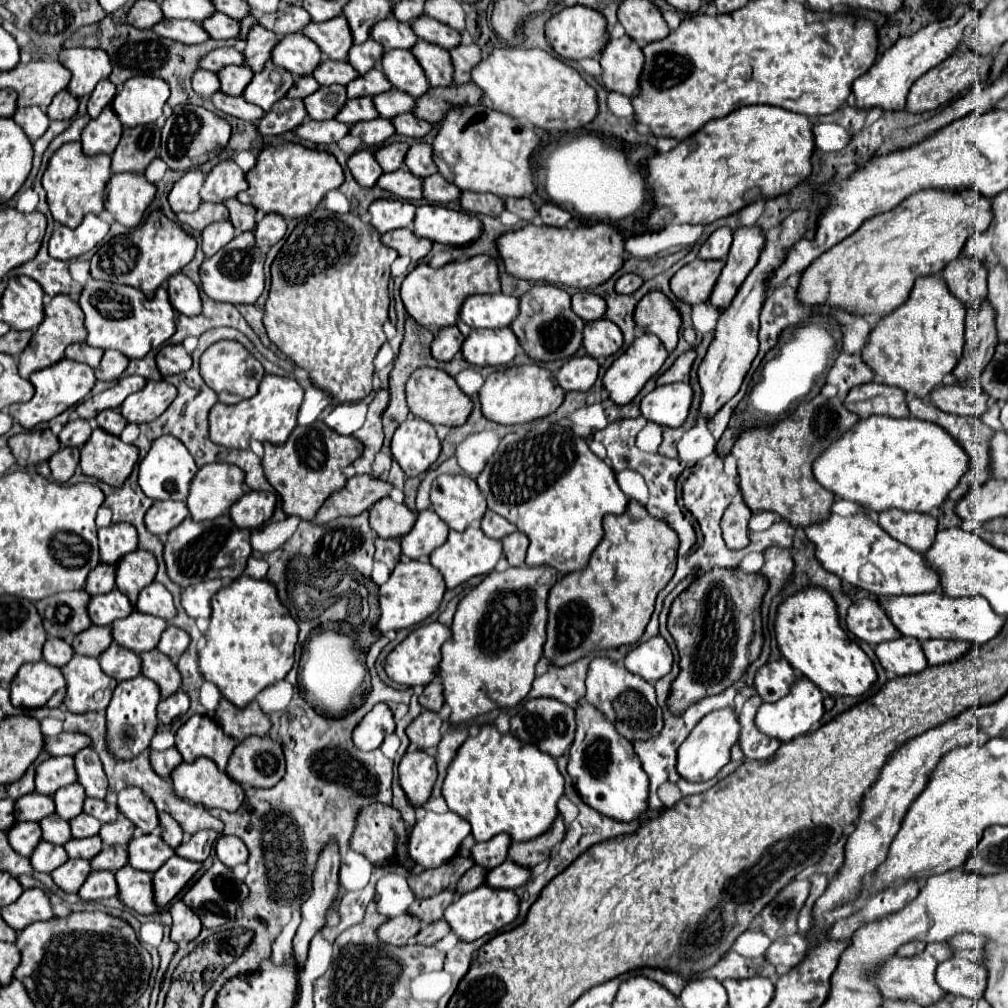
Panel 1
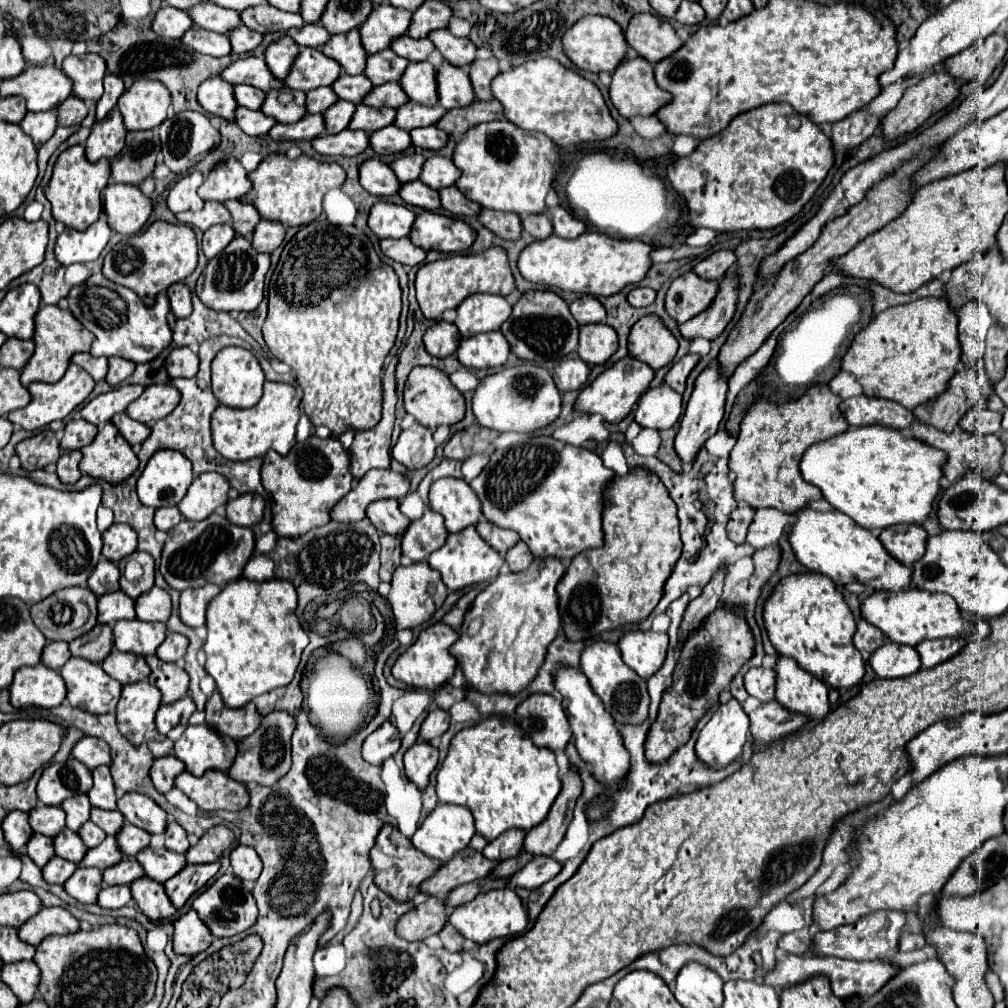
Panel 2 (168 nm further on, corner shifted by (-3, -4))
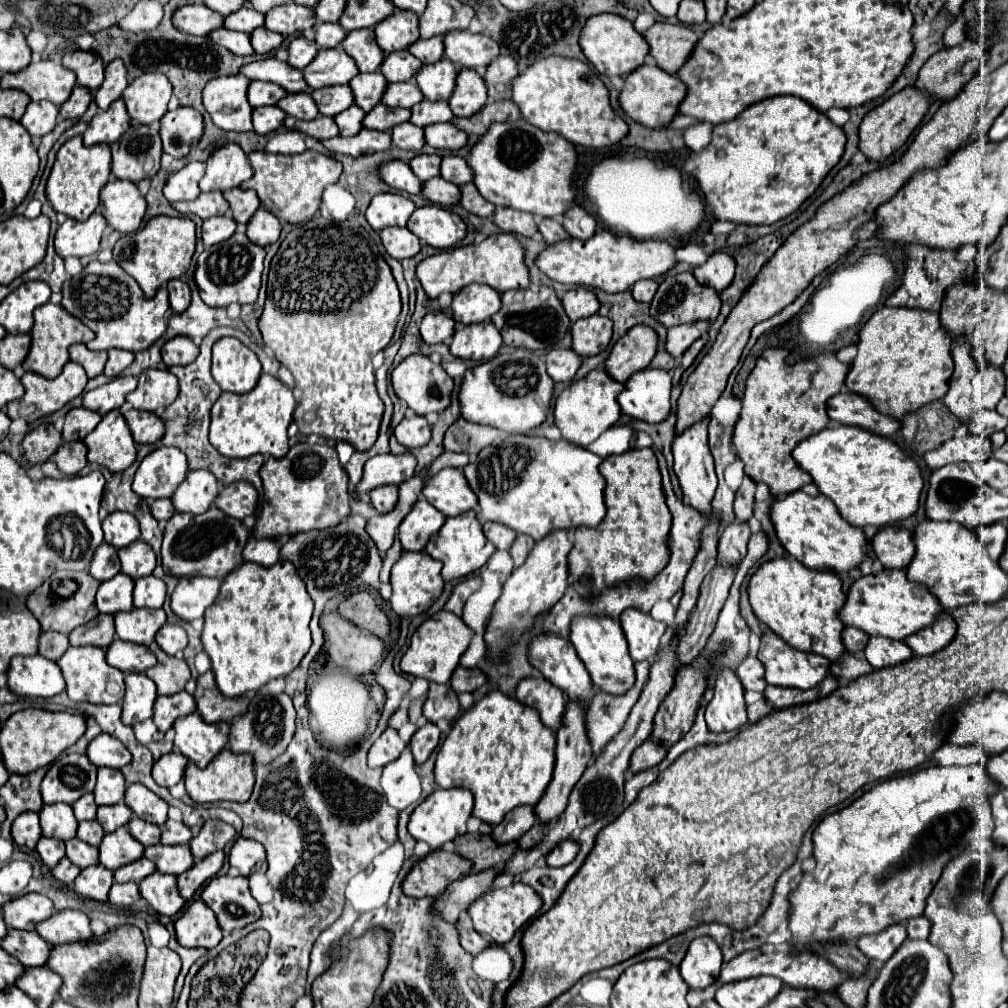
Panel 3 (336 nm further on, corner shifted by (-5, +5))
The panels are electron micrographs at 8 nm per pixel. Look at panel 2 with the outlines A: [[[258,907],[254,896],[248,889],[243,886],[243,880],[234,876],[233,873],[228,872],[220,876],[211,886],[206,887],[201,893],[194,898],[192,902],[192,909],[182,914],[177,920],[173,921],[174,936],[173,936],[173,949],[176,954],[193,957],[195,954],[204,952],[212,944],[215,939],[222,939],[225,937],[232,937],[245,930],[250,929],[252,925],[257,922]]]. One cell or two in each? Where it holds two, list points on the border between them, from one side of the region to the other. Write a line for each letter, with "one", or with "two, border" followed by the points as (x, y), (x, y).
A: two, border (192, 909), (203, 921), (214, 939)

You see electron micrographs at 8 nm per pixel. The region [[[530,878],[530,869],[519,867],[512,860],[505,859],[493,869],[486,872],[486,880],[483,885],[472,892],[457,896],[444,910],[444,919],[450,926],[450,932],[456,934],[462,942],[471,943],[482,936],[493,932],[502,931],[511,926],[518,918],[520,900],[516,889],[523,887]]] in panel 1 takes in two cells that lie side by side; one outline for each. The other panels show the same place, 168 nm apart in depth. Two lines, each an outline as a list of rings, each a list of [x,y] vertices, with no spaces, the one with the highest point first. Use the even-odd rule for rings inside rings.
[[[505,859],[499,866],[486,872],[484,884],[496,889],[516,890],[528,883],[529,878],[530,869],[519,867],[512,860]]]
[[[483,885],[472,892],[457,896],[444,910],[444,919],[450,926],[450,932],[456,934],[462,942],[471,943],[482,936],[502,931],[511,926],[518,918],[520,900],[514,890],[496,889]]]

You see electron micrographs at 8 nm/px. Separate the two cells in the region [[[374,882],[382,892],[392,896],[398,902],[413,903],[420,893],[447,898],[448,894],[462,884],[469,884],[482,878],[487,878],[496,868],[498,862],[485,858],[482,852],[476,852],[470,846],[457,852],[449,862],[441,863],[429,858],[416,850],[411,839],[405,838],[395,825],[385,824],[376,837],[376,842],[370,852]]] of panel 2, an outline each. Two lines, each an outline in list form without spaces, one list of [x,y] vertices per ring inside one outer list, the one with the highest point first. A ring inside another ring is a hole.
[[[385,824],[376,837],[376,842],[370,852],[374,882],[382,892],[392,896],[398,902],[413,903],[413,900],[421,893],[423,882],[431,878],[441,868],[441,862],[429,858],[416,850],[411,839],[405,838],[395,825]]]
[[[468,846],[457,852],[449,862],[441,863],[441,868],[422,883],[421,893],[447,898],[454,888],[487,878],[496,865],[496,860],[487,859],[482,852],[476,852]]]

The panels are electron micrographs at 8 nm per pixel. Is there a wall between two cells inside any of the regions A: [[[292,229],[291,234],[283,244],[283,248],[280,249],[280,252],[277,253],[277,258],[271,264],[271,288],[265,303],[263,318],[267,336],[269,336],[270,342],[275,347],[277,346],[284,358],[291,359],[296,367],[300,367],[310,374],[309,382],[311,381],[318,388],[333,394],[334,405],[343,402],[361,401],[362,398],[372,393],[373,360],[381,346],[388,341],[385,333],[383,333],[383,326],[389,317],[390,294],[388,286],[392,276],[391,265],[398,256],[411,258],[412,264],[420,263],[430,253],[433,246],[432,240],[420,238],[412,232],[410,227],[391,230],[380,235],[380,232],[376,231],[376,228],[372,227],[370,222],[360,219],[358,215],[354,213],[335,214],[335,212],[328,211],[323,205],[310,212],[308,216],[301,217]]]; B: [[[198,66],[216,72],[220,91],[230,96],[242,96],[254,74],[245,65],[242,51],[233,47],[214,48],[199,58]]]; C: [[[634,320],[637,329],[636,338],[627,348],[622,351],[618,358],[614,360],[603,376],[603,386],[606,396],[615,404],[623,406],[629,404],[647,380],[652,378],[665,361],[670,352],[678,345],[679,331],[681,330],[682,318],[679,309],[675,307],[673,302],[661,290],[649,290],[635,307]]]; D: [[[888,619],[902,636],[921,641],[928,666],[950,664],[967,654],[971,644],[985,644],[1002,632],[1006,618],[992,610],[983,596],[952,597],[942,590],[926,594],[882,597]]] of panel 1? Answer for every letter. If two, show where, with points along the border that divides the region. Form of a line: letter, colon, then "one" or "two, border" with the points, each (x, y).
A: two, border (381, 235), (380, 241), (384, 245), (391, 247), (398, 255)
B: two, border (244, 65), (227, 64), (216, 73)
C: two, border (641, 331), (644, 330), (654, 334), (669, 353)
D: two, border (922, 642), (925, 639), (943, 638), (961, 639), (971, 643)

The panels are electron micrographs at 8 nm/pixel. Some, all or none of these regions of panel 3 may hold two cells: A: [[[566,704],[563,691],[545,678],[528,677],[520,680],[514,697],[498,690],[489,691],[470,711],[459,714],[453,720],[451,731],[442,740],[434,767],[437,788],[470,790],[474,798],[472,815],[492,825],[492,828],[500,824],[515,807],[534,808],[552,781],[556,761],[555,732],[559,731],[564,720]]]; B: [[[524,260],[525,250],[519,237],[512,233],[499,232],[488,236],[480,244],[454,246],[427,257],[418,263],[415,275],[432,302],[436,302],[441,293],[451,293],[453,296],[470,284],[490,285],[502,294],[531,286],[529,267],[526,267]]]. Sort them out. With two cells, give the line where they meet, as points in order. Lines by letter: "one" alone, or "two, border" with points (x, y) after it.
A: two, border (513, 697), (525, 706), (533, 709), (539, 715), (539, 719), (554, 732)
B: one

